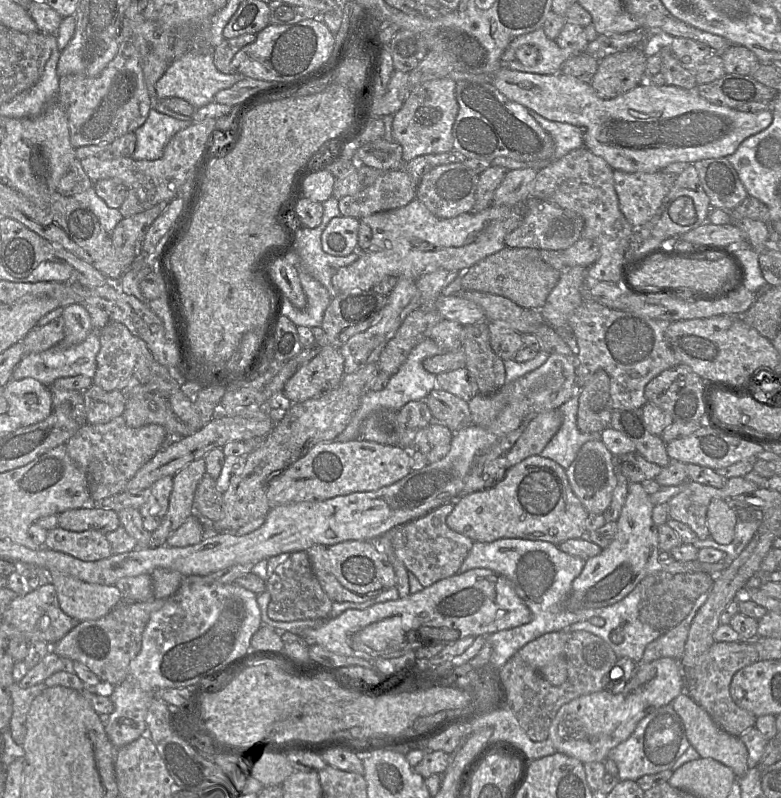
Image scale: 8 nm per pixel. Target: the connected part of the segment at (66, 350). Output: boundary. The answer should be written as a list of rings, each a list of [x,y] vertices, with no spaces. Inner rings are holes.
[[[92,331],[83,342],[77,345],[70,347],[55,345],[39,353],[25,354],[13,369],[11,379],[34,378],[48,387],[58,378],[82,375],[93,379],[97,367],[96,356],[99,350],[100,339],[98,332]]]

